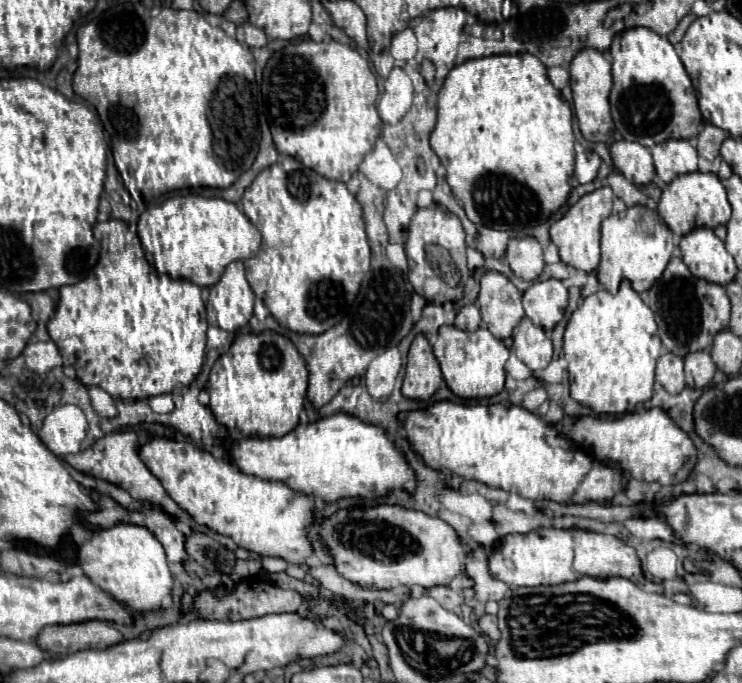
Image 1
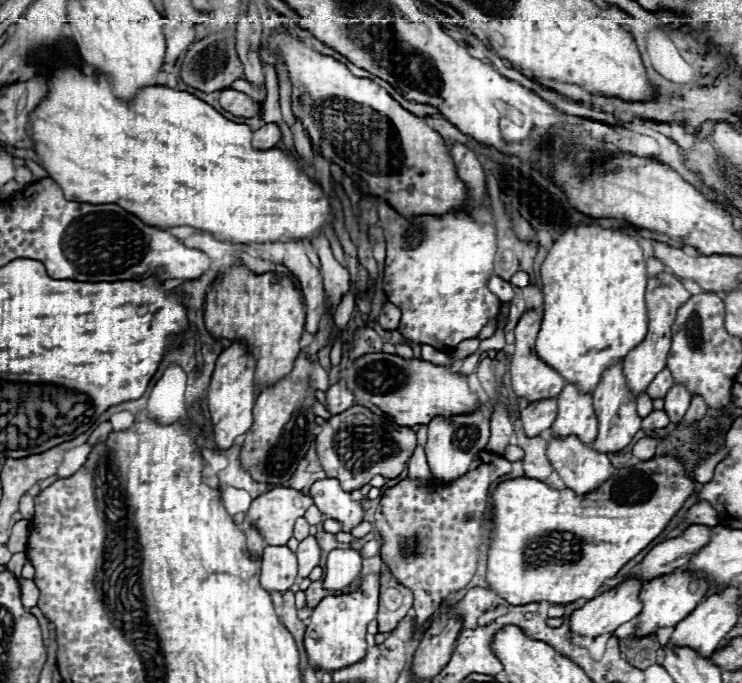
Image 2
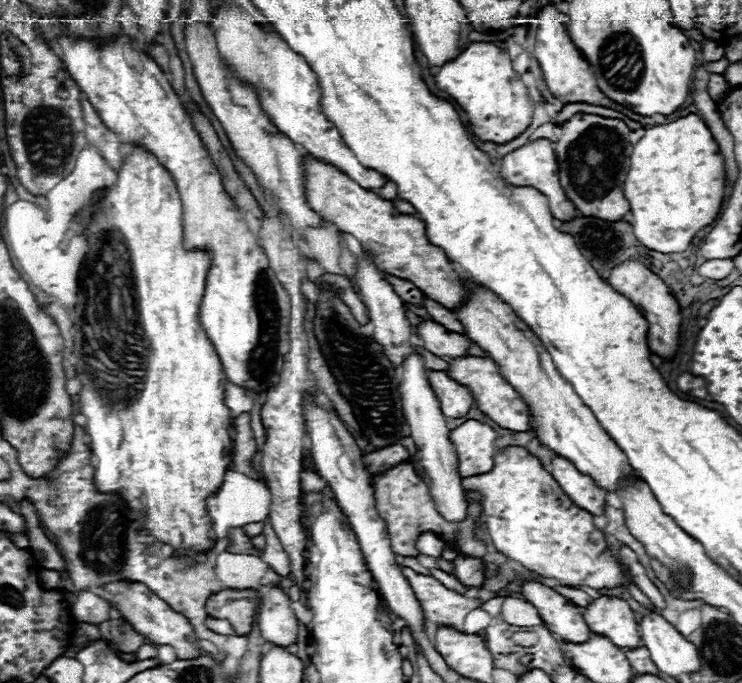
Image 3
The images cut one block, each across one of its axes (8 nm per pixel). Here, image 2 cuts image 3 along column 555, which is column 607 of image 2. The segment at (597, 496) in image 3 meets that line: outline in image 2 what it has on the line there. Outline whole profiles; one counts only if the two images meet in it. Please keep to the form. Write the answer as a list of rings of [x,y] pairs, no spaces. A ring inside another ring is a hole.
[[[576,436],[550,438],[546,454],[564,484],[576,494],[586,494],[616,474],[606,454],[596,452],[592,444],[580,442]]]

